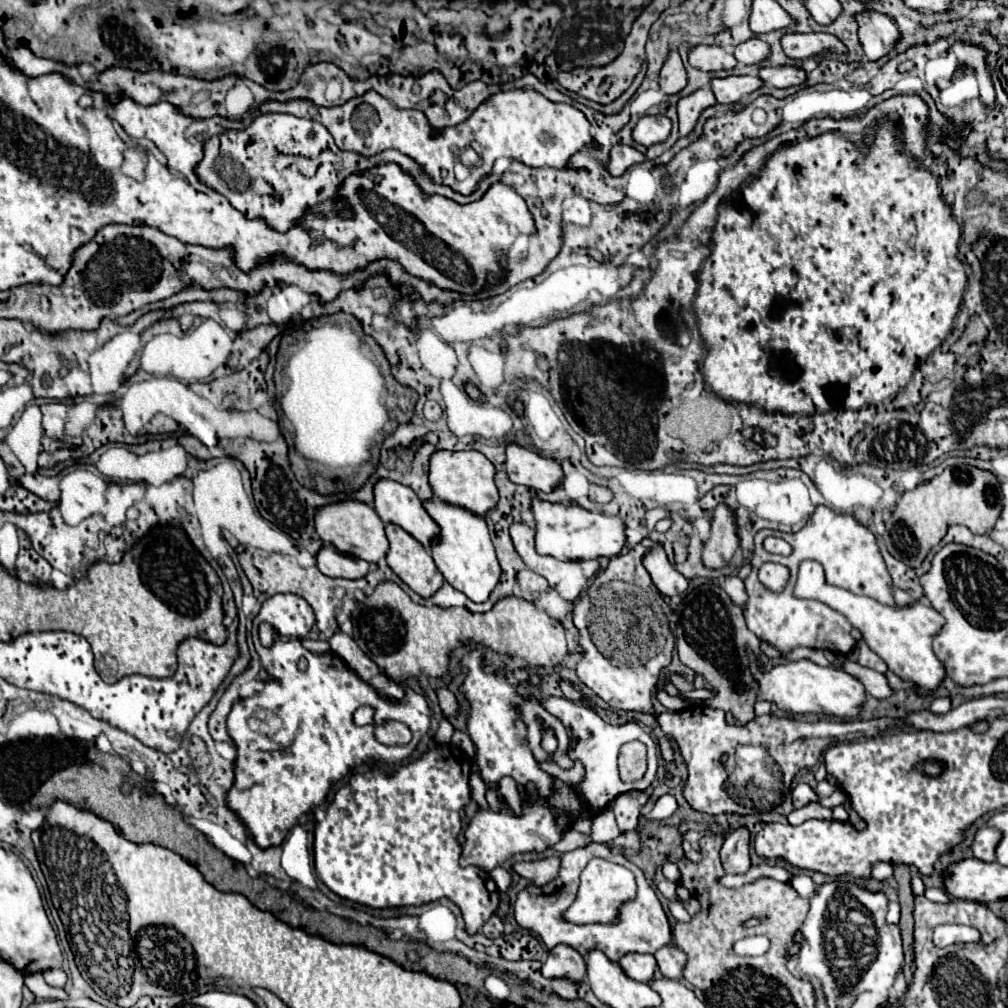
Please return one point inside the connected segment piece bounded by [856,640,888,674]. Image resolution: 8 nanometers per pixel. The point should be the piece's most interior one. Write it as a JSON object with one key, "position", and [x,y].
{"position":[868,658]}

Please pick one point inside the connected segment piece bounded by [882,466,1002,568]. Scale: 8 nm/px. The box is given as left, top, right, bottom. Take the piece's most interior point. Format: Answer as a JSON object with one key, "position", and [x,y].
{"position":[971,496]}

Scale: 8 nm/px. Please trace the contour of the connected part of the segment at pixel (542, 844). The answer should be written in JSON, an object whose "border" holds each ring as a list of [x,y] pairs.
{"border":[[[528,798],[526,802],[522,802],[522,814],[516,816],[510,806],[502,800],[502,806],[498,812],[494,810],[478,810],[474,814],[474,818],[470,820],[470,826],[466,830],[466,842],[462,846],[462,864],[464,866],[480,866],[482,870],[490,872],[492,868],[496,868],[498,864],[502,864],[504,860],[512,858],[516,854],[516,850],[522,850],[522,854],[526,852],[544,852],[548,848],[552,848],[556,842],[562,840],[564,832],[572,826],[572,822],[568,820],[568,816],[564,812],[552,814],[552,810],[548,806],[542,806],[536,798]]]}

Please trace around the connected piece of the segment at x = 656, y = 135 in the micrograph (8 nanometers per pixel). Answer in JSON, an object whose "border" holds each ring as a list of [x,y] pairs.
{"border":[[[642,116],[632,128],[632,138],[638,144],[652,146],[656,142],[664,142],[670,134],[672,122],[666,116]]]}

